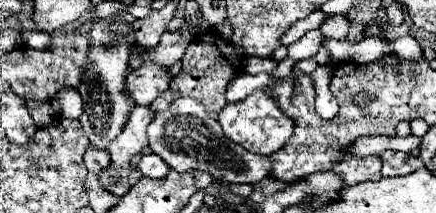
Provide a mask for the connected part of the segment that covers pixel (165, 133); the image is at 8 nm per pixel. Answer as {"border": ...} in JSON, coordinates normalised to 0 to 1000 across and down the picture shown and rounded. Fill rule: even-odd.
{"border":[[[406,460],[374,526],[360,526],[337,601],[342,695],[369,732],[406,808],[470,798],[493,826],[493,845],[525,864],[585,864],[617,826],[622,751],[612,732],[589,732],[567,714],[548,676],[534,676],[511,620],[498,563],[479,554],[470,507],[443,460]]]}

